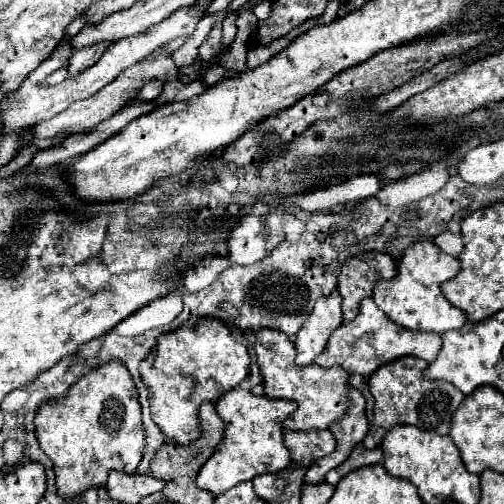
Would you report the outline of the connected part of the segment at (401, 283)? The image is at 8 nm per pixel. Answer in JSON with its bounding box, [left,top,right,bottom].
[373,240,467,334]

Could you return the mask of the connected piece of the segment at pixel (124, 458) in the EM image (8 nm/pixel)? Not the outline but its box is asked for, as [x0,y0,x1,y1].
[35,360,145,500]

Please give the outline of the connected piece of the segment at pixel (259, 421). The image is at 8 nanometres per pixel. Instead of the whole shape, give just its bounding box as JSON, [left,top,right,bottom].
[195,388,297,496]

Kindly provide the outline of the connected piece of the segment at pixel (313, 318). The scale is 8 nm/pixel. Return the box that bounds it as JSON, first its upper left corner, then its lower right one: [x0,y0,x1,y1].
[295,292,341,366]

